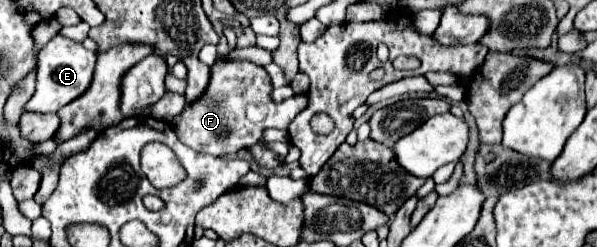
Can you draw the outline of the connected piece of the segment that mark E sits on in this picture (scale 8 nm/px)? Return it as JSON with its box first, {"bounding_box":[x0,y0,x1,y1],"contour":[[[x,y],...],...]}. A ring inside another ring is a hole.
{"bounding_box":[25,36,97,112],"contour":[[[55,36],[51,42],[43,46],[39,52],[39,66],[37,66],[37,90],[33,98],[25,104],[29,112],[57,112],[65,104],[79,98],[91,84],[95,72],[97,54],[85,50],[81,42],[69,40],[65,36]]]}

